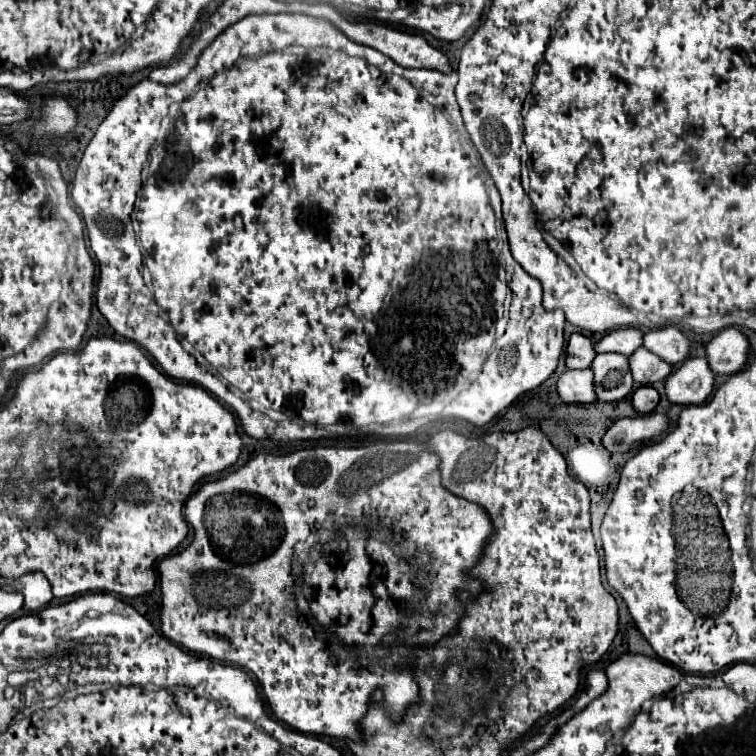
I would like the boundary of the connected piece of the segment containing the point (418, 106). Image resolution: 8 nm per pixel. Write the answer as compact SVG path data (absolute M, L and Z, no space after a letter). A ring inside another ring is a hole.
M281 12L281 14L251 14L251 16L245 16L245 18L243 18L243 20L239 20L239 22L235 22L235 26L229 26L229 30L223 30L223 32L221 32L221 34L219 34L219 36L217 36L217 38L215 38L215 40L213 40L213 42L211 42L211 44L209 44L209 46L207 46L207 48L205 48L205 50L203 50L203 52L201 52L201 54L199 54L199 58L197 58L197 66L195 66L195 68L193 68L193 70L191 70L191 72L189 72L189 76L187 76L187 78L183 78L183 80L181 80L181 82L177 82L177 84L171 84L171 86L165 86L165 84L155 84L155 82L151 82L151 80L141 80L141 82L139 82L139 84L137 84L137 86L133 86L133 88L131 88L131 90L129 90L129 92L127 92L127 94L125 94L125 96L123 96L123 98L119 98L119 100L117 100L117 104L115 104L115 106L113 106L113 108L111 108L111 112L109 112L109 114L107 114L107 118L105 118L105 120L103 120L103 122L101 122L101 126L99 126L99 128L97 128L97 132L95 132L95 136L93 136L93 140L91 140L91 142L89 142L89 146L87 146L87 148L85 148L85 152L83 152L83 158L81 158L81 162L79 162L79 168L77 168L77 172L75 172L75 178L73 178L73 188L71 188L71 198L73 198L73 204L75 204L75 206L77 206L77 208L79 208L79 212L81 212L81 216L83 216L83 220L85 220L85 226L87 226L87 236L89 236L89 246L91 246L91 250L93 250L93 254L95 254L95 258L97 258L97 262L99 262L99 282L97 282L97 294L95 294L95 298L97 298L97 308L99 308L99 312L101 312L101 314L103 314L103 316L105 316L105 318L107 318L107 322L109 322L109 324L111 324L111 328L113 328L113 330L115 330L115 332L119 332L119 334L121 334L121 336L125 336L125 338L127 338L127 340L131 340L131 334L133 334L133 340L135 340L135 342L137 342L137 344L141 344L141 346L143 346L143 348L147 348L147 350L149 350L149 354L151 354L151 356L153 356L153 358L155 358L155 360L157 360L157 364L159 364L159 366L161 366L161 368L163 368L163 372L165 372L165 374L167 374L167 376L169 376L169 378L175 378L175 380L185 380L185 382L189 382L189 384L199 384L199 386L201 386L201 388L205 388L205 390L207 390L207 392L211 392L211 394L213 394L213 396L217 396L217 398L219 398L219 400L221 400L221 402L223 402L223 404L227 404L227 406L229 406L229 408L231 408L231 410L233 410L233 412L235 412L235 414L237 414L237 418L239 418L239 420L241 420L241 422L243 422L243 426L245 426L245 432L247 432L247 434L249 434L249 436L251 436L251 438L257 438L257 440L265 440L265 438L269 438L269 440L277 440L277 442L293 442L293 440L319 440L319 438L335 438L335 436L357 436L357 434L361 434L361 432L359 432L359 430L362 430L362 434L363 434L363 435L367 435L367 434L373 434L373 435L377 435L377 436L381 436L381 437L390 437L390 438L393 438L393 437L408 437L408 436L412 436L412 435L414 435L414 434L415 434L415 433L416 433L416 432L417 432L417 431L418 431L418 429L419 429L419 430L420 430L420 429L421 429L421 428L422 428L422 427L423 427L423 426L424 426L424 425L425 425L425 424L428 424L428 423L430 423L430 422L433 422L433 420L435 420L435 419L438 419L438 425L441 425L441 430L442 430L442 429L444 429L444 426L445 426L445 427L447 427L447 428L450 428L450 429L452 429L452 430L455 430L455 431L458 431L458 432L460 432L460 433L463 433L463 435L465 435L465 436L467 436L467 437L470 437L470 434L473 434L473 435L474 435L474 430L471 430L471 431L469 431L469 430L470 430L470 426L473 426L473 427L475 427L475 429L479 429L479 428L481 428L481 426L485 426L485 424L489 424L489 422L491 422L491 420L493 420L493 418L495 418L495 416L497 416L497 414L499 414L499 412L503 412L503 410L505 410L505 408L507 408L507 406L509 406L509 404L511 404L511 402L513 402L513 400L515 400L515 398L517 398L517 396L519 396L519 394L523 394L523 392L529 392L529 390L533 390L533 388L537 388L537 386L539 386L539 384L543 384L543 382L545 382L545 380L547 380L547 378L549 378L549 376L551 376L551 374L553 374L553 372L555 372L555 368L557 368L557 360L559 360L559 356L561 356L561 348L563 348L563 328L565 328L565 316L563 316L563 312L561 312L561 310L555 310L555 312L547 312L547 310L545 310L545 308L543 308L543 306L541 306L541 284L539 284L539 282L537 282L537 280L535 280L535 278L533 278L533 276L529 276L529 274L525 274L525 270L521 270L521 266L519 266L519 264L517 264L517 262L515 262L515 260L513 260L513 258L505 258L505 260L511 260L511 272L509 272L509 286L511 286L511 291L510 291L510 289L509 289L509 298L511 298L511 300L509 300L509 306L504 306L504 314L503 314L503 300L505 300L505 288L503 288L503 290L501 290L501 288L499 288L499 260L497 260L497 256L495 256L495 242L497 242L497 240L499 240L499 246L501 246L501 260L503 260L503 258L502 258L502 246L503 246L503 243L504 243L504 241L505 241L505 240L506 240L506 241L507 241L507 242L508 242L508 238L507 238L507 234L506 234L506 237L505 237L505 235L504 235L504 234L503 234L503 228L504 228L504 230L505 230L505 227L504 227L504 224L503 224L503 220L502 220L502 209L501 209L501 198L500 198L500 195L499 195L499 192L498 192L498 190L497 190L497 188L496 188L496 186L495 186L495 184L494 184L494 181L493 181L493 180L492 180L492 178L491 178L491 177L490 177L490 175L489 175L489 174L488 174L488 172L487 172L487 170L486 170L486 168L485 168L485 166L484 166L484 165L483 165L483 163L482 163L482 161L481 161L481 158L480 158L480 156L479 156L479 154L478 154L478 151L477 151L477 149L476 149L476 148L475 148L475 146L474 146L474 144L473 144L473 143L472 143L472 141L471 141L471 139L470 139L470 137L469 137L469 134L468 134L468 132L467 132L467 134L461 134L461 132L457 132L457 130L455 130L455 126L453 126L453 122L451 122L451 120L449 120L449 116L447 116L447 114L445 114L445 112L443 112L443 108L441 108L441 106L439 106L439 104L437 104L437 100L456 100L456 95L455 95L455 87L456 87L456 84L457 84L457 74L455 74L455 72L449 72L449 74L443 74L443 72L439 72L439 70L430 70L430 69L425 69L425 68L423 68L423 69L407 69L407 68L403 68L403 67L401 67L401 66L399 66L399 65L397 65L397 64L395 64L395 63L394 63L394 62L393 62L393 61L392 61L392 60L391 60L391 59L390 59L390 58L389 58L389 57L387 57L387 56L385 56L385 55L384 55L384 54L382 54L382 53L381 53L381 52L379 52L379 51L377 51L377 50L374 50L374 49L372 49L372 48L369 48L369 47L366 47L366 46L362 46L362 45L360 45L360 44L357 44L357 43L355 43L355 42L353 42L353 41L351 41L351 40L350 40L350 39L348 39L348 38L347 38L347 37L346 37L346 36L345 36L345 35L344 35L344 34L343 34L343 33L342 33L342 32L340 32L340 31L339 31L339 30L337 30L337 28L335 28L335 26L333 26L333 24L331 24L331 22L329 22L329 20L323 20L323 18L313 18L313 16L305 16L305 14L287 14L287 12ZM257 52L265 52L265 54L263 54L263 56L259 56L259 58L241 58L241 56L253 56L253 54L257 54ZM167 150L175 150L175 156L173 156L173 158L171 158L171 160L169 160L169 162L167 162ZM147 158L149 158L149 172L147 172L147 184L145 184L145 188L143 188L143 196L142 196L142 192L141 192L141 191L140 191L140 197L139 197L139 196L137 196L137 195L138 195L138 194L139 194L139 190L141 190L141 187L142 187L142 177L141 177L141 173L142 173L142 172L143 172L143 169L144 169L144 167L145 167L145 165L146 165L146 163L147 163ZM461 278L471 278L471 280L469 280L469 282L467 282L467 284L465 284L465 282L461 282ZM169 322L173 322L173 326L177 326L177 324L179 324L179 326L181 326L181 328L183 328L183 330L185 330L185 332L183 332L183 334L179 334L179 338L177 338L177 332L175 332L175 330L173 330L173 326L171 326L171 324L169 324ZM493 328L495 328L495 336L491 336L491 334L481 334L481 332L489 332L489 330L493 330ZM277 412L281 412L281 414L285 414L285 415L284 415L284 416L283 416L283 418L278 418L278 417L277 417Z

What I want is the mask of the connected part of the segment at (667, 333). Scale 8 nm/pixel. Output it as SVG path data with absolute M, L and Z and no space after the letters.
M665 326L659 330L649 330L643 334L643 348L657 354L671 366L681 364L691 348L691 342L675 326Z

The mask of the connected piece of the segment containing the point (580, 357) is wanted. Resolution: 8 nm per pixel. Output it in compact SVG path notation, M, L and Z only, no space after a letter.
M571 334L567 344L567 356L565 366L567 368L589 368L595 358L593 342L581 334Z

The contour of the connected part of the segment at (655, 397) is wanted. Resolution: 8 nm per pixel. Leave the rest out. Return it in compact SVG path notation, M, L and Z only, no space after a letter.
M639 386L635 392L633 392L633 398L631 398L631 404L633 408L639 412L639 414L649 414L655 410L659 402L659 394L655 388L651 386Z

